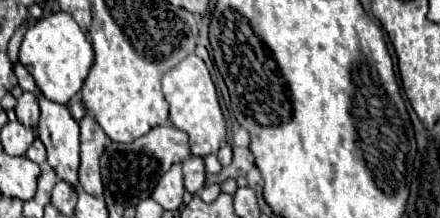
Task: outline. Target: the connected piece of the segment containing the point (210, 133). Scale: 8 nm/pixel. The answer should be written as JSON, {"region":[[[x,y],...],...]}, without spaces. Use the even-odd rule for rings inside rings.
{"region":[[[191,54],[183,62],[179,62],[163,76],[163,94],[169,104],[171,124],[189,134],[193,156],[217,154],[221,140],[225,138],[225,118],[205,62],[197,54]]]}

